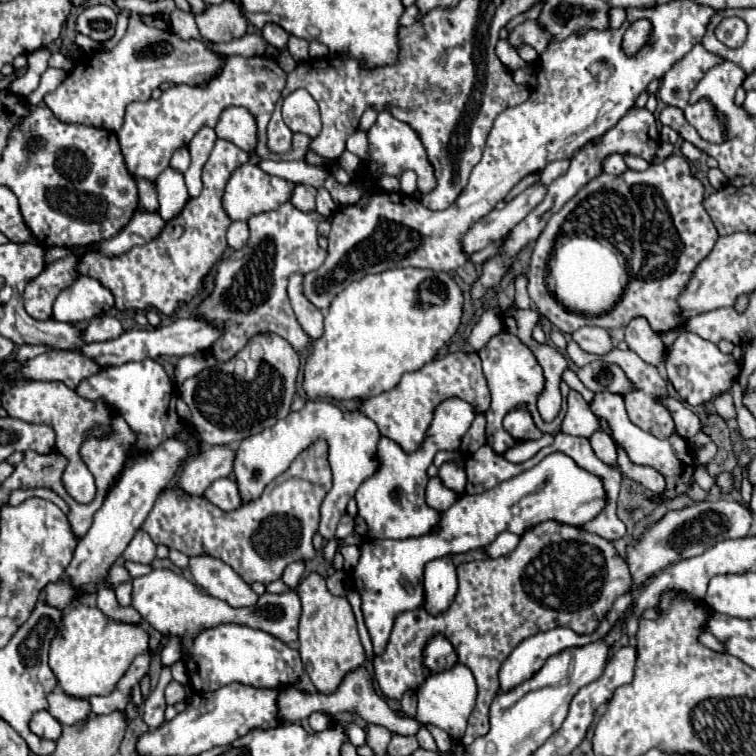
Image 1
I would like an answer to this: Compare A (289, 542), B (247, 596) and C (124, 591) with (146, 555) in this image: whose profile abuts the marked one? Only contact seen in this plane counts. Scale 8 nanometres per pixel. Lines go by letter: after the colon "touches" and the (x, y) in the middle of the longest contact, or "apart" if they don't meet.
A: touches (148, 535)
B: apart
C: apart

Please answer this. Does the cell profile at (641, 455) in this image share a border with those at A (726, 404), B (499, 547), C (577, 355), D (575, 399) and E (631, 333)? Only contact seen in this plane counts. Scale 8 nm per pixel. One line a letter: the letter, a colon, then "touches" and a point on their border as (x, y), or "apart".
A: apart
B: apart
C: touches (638, 425)
D: touches (592, 412)
E: apart

